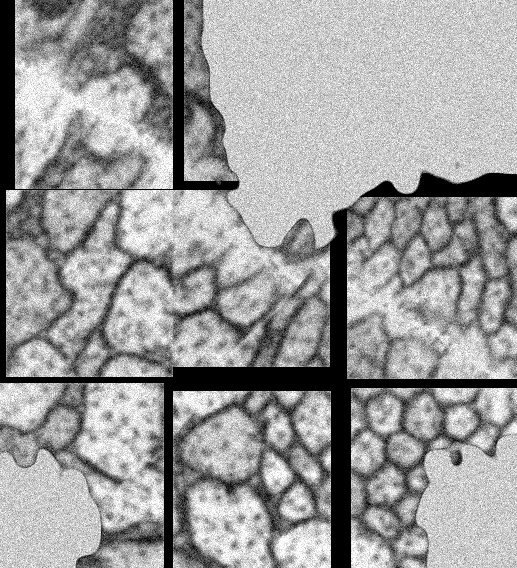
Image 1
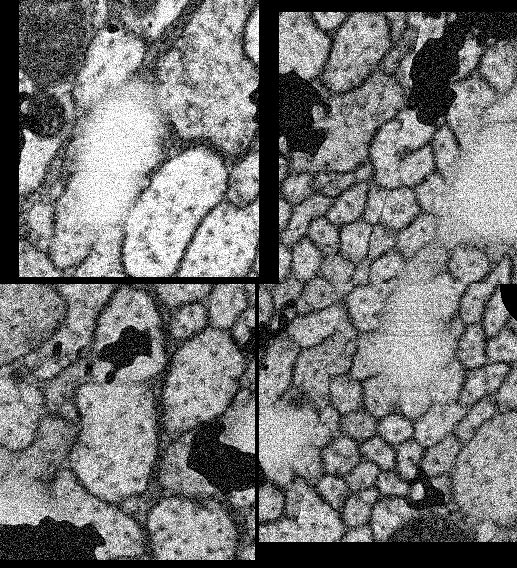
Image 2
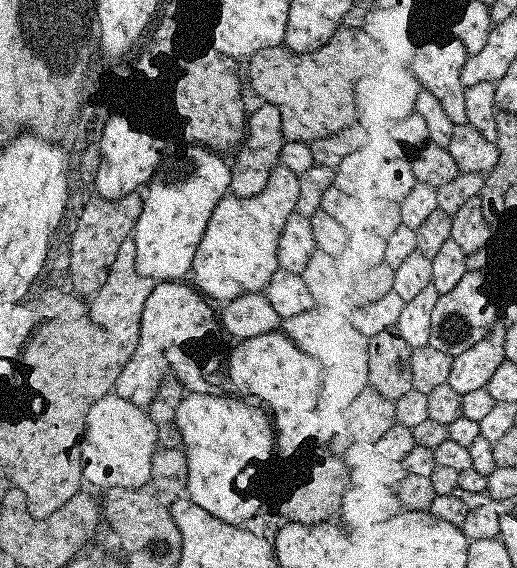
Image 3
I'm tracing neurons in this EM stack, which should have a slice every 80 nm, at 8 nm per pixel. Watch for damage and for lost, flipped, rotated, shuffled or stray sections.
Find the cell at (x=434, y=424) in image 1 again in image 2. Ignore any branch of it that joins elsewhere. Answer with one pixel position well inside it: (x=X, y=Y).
(x=380, y=395)

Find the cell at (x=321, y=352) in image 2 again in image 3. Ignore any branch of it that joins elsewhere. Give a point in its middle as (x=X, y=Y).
(x=390, y=361)

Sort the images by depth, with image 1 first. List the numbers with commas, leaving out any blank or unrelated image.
1, 3, 2

